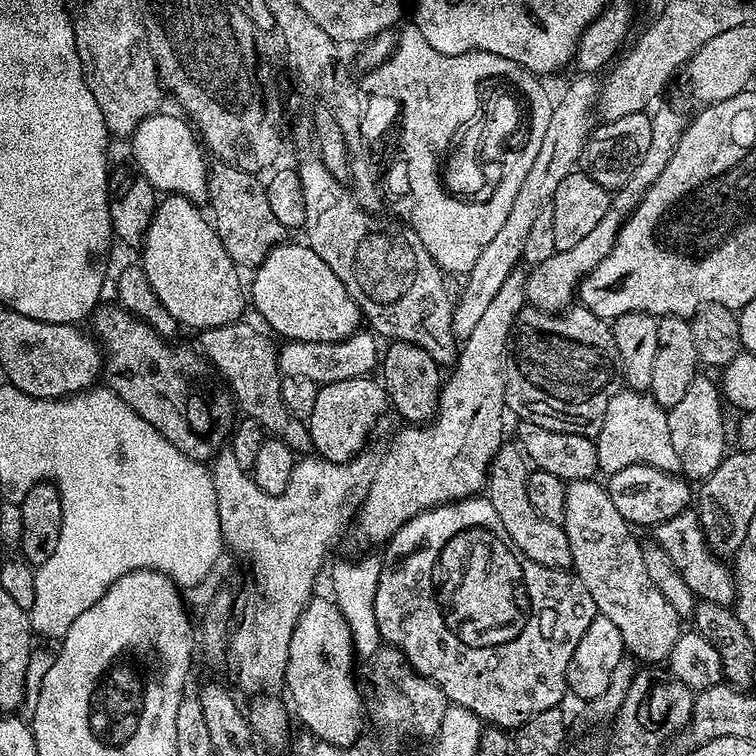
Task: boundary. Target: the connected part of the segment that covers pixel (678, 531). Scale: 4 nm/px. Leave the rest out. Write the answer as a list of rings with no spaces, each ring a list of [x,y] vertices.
[[[689,510],[670,518],[666,522],[655,525],[655,543],[662,546],[662,550],[668,552],[670,562],[686,578],[686,586],[695,592],[700,600],[709,600],[719,604],[731,605],[736,598],[736,577],[733,569],[728,568],[723,559],[717,556],[708,546],[708,540],[704,536],[704,528],[700,525],[699,515]]]

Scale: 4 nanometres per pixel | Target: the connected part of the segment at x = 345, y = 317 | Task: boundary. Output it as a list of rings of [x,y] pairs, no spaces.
[[[285,242],[272,249],[265,260],[254,269],[252,288],[250,284],[250,304],[256,307],[256,312],[269,324],[277,337],[285,341],[300,341],[302,343],[337,343],[345,340],[348,336],[357,332],[361,327],[362,317],[360,307],[350,298],[346,286],[338,282],[338,274],[314,254],[314,250],[309,248],[307,243],[291,244]]]

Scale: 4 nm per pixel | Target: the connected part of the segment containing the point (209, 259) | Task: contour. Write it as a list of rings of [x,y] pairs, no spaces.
[[[165,195],[157,203],[156,212],[152,215],[150,226],[144,232],[142,249],[144,260],[142,267],[146,278],[150,278],[150,286],[154,286],[154,294],[158,294],[158,302],[170,310],[177,325],[195,330],[235,324],[241,319],[240,311],[246,308],[246,288],[240,285],[241,273],[236,264],[226,254],[226,246],[218,238],[211,219],[199,212],[197,205],[184,196]]]

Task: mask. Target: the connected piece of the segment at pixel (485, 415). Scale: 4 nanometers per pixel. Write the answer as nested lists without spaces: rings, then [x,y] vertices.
[[[520,270],[512,271],[505,282],[502,283],[502,288],[498,290],[498,294],[490,301],[490,306],[484,311],[482,318],[475,324],[474,330],[470,336],[462,340],[462,347],[459,349],[458,355],[451,365],[450,371],[447,373],[446,379],[443,381],[440,390],[440,401],[436,407],[436,414],[428,421],[427,424],[419,426],[404,426],[404,429],[397,434],[392,440],[392,449],[385,454],[377,463],[376,473],[372,475],[372,481],[368,487],[368,492],[365,493],[363,499],[358,505],[358,520],[360,516],[360,532],[372,544],[383,545],[385,542],[392,539],[393,534],[402,527],[406,522],[410,522],[412,518],[418,514],[425,512],[427,508],[437,508],[439,504],[455,504],[458,500],[466,500],[470,496],[483,493],[488,483],[488,470],[492,467],[492,459],[498,454],[498,450],[505,443],[504,437],[504,416],[506,417],[506,378],[508,377],[508,365],[510,363],[510,341],[512,338],[512,327],[516,321],[518,313],[523,312],[526,307],[526,276]]]

